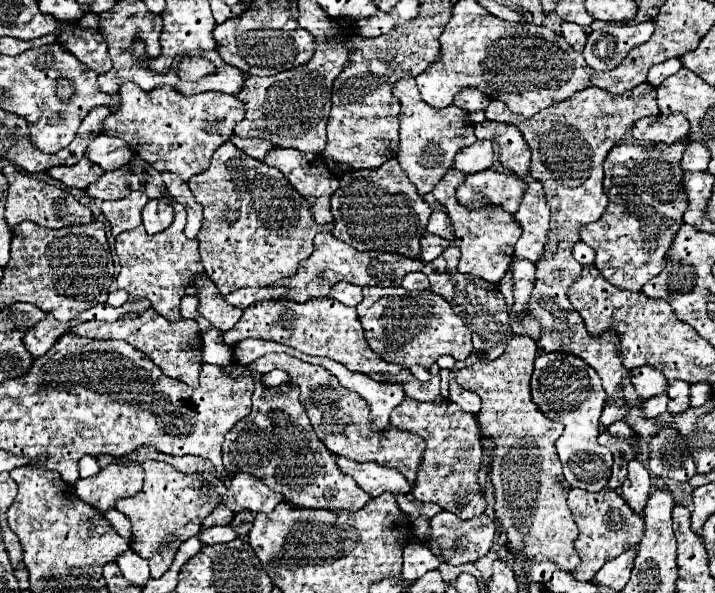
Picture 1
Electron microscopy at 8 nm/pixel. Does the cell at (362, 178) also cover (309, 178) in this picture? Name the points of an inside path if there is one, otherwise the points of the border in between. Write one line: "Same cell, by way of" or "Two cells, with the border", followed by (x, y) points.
Two cells, with the border (333, 222), (333, 216), (330, 210), (330, 200), (333, 196), (333, 193), (335, 193), (335, 191), (338, 189), (339, 174)

